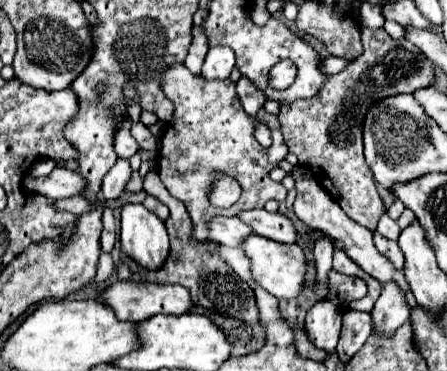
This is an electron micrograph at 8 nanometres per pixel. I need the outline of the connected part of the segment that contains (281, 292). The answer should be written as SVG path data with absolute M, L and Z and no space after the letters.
M251 234L249 238L245 238L245 242L241 242L241 250L251 260L251 276L257 286L277 298L293 298L299 294L305 276L305 254L297 244L273 242L269 238Z

